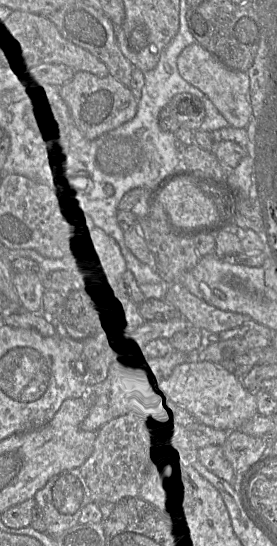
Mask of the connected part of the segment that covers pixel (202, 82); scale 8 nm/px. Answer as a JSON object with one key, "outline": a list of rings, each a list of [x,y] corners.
{"outline":[[[197,42],[182,50],[177,58],[177,67],[181,77],[207,95],[229,126],[239,129],[247,127],[252,118],[250,79],[247,72],[228,68]]]}

